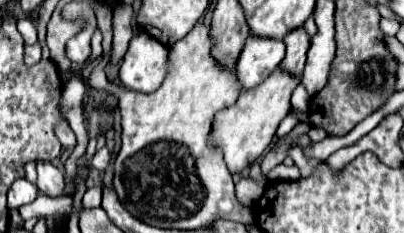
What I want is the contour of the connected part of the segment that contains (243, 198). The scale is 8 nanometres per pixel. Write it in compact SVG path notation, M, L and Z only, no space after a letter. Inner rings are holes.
M243 177L243 179L235 185L235 189L237 189L237 199L239 199L245 207L251 207L253 201L261 199L261 195L263 195L263 185L261 185L261 181L255 181L255 179L251 179L251 177Z

